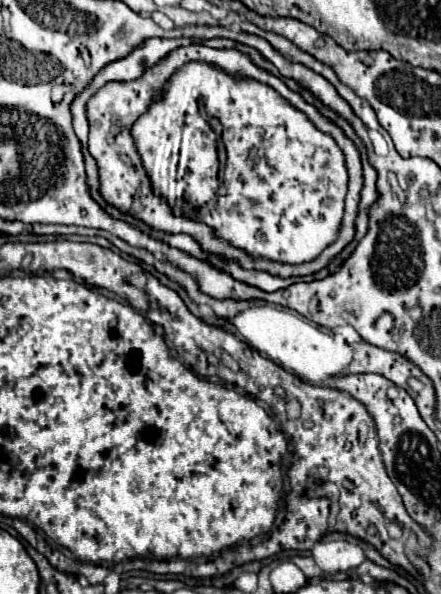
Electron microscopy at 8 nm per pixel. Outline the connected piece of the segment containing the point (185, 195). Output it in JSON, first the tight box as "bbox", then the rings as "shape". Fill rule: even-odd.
{"bbox":[130,62,348,264],"shape":[[[186,62],[180,70],[176,70],[168,78],[162,92],[154,98],[154,102],[148,106],[148,110],[138,116],[138,120],[130,128],[130,134],[134,138],[138,154],[142,158],[146,176],[150,178],[150,186],[156,195],[168,202],[172,212],[178,216],[186,216],[186,218],[204,222],[206,226],[210,226],[214,230],[214,234],[218,234],[218,238],[230,242],[234,248],[244,250],[248,256],[266,258],[266,260],[282,262],[282,264],[304,264],[304,262],[318,258],[324,248],[328,248],[332,242],[336,242],[338,232],[340,232],[340,222],[344,216],[344,198],[346,198],[346,190],[348,190],[348,170],[346,170],[344,152],[340,150],[340,146],[334,142],[332,136],[320,132],[304,112],[294,108],[272,86],[262,84],[254,78],[236,78],[208,62]],[[216,140],[222,140],[224,158],[222,158],[222,152],[216,148],[218,146]]]}

